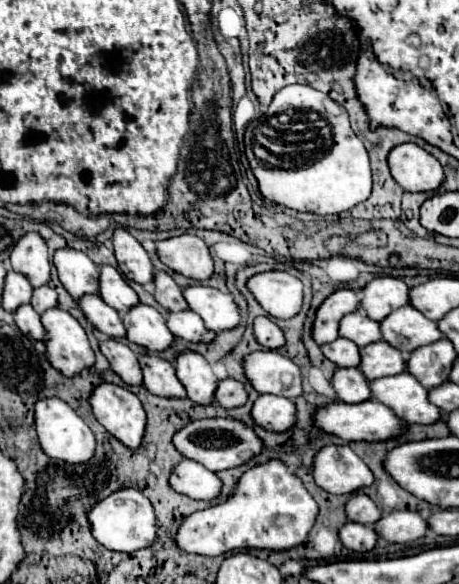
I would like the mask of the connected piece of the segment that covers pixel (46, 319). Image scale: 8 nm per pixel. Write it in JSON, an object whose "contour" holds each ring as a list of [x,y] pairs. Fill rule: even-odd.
{"contour":[[[51,308],[41,314],[41,322],[45,328],[47,360],[55,366],[55,370],[65,376],[75,376],[83,368],[93,366],[95,356],[85,330],[71,314],[61,308]]]}

